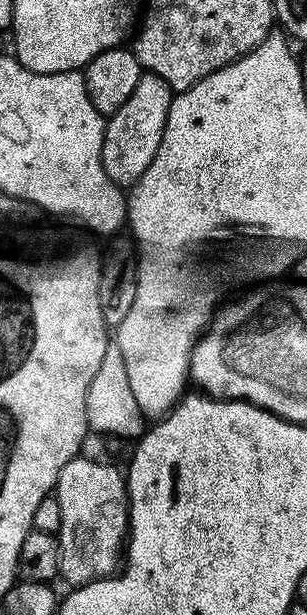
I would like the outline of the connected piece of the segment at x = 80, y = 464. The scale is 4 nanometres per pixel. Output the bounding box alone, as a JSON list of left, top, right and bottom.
[54,456,126,587]

